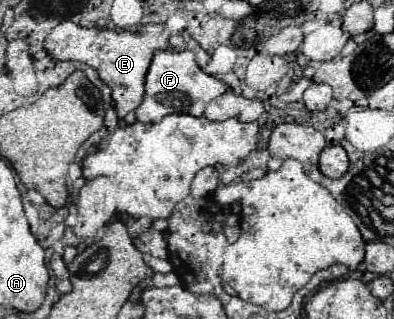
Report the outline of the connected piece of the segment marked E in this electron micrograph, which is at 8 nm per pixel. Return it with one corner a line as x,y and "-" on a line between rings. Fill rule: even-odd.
61,20
45,40
47,52
55,60
77,60
99,72
99,78
111,88
113,104
119,118
133,112
145,94
145,72
153,62
155,50
143,32
111,30
111,28
83,28
71,20

